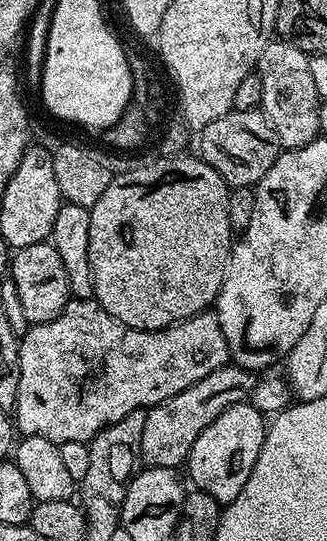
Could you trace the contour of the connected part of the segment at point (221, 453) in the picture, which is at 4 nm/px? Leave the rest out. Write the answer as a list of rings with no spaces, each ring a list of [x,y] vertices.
[[[249,401],[240,402],[226,408],[219,417],[211,420],[203,432],[199,432],[199,440],[195,440],[195,448],[191,448],[187,471],[192,485],[198,490],[207,492],[215,501],[227,504],[243,492],[243,484],[247,484],[247,476],[251,476],[251,468],[255,468],[255,460],[259,460],[259,452],[263,448],[263,440],[267,429],[266,415],[261,414]]]

